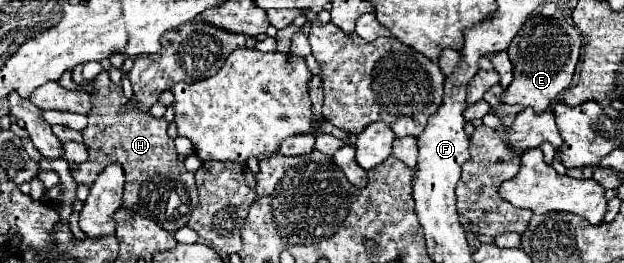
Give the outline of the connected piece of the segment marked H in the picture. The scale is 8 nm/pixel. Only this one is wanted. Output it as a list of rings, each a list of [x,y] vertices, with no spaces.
[[[105,70],[93,80],[85,82],[85,86],[97,86],[97,90],[91,92],[91,110],[87,114],[89,124],[83,130],[83,144],[89,152],[89,160],[73,166],[71,174],[75,182],[93,184],[103,168],[107,168],[111,162],[119,162],[125,170],[125,208],[155,220],[169,232],[187,226],[189,216],[197,206],[195,176],[187,172],[179,160],[175,144],[167,136],[165,118],[153,118],[149,112],[139,110],[123,110],[123,90],[109,80]]]

